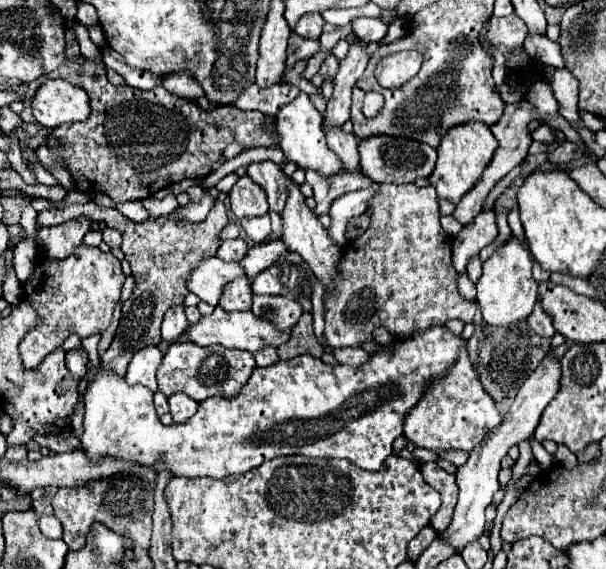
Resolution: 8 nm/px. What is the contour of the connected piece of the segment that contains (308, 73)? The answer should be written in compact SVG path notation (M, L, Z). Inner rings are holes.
M318 52L318 54L314 54L310 60L308 60L308 66L306 66L306 70L302 72L302 76L306 78L306 80L312 80L312 76L314 74L318 74L318 70L320 70L320 64L326 60L326 56L328 56L330 52Z

